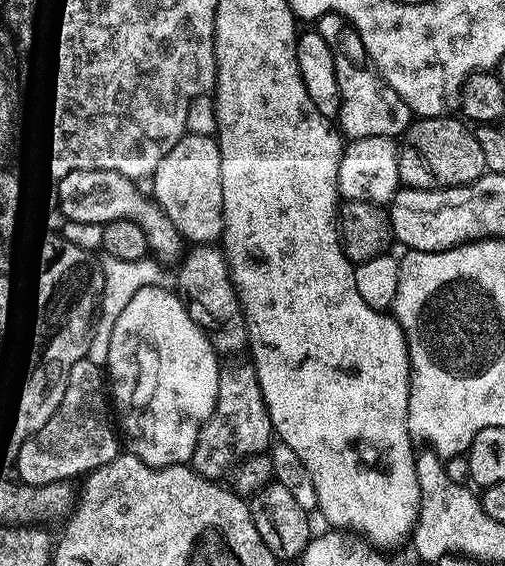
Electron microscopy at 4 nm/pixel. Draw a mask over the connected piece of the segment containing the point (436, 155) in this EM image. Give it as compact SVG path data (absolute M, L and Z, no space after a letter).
M453 115L423 116L406 129L398 151L398 179L405 187L455 188L487 175L480 142L476 142L473 131L469 127L466 129L461 119L454 119L458 118Z

